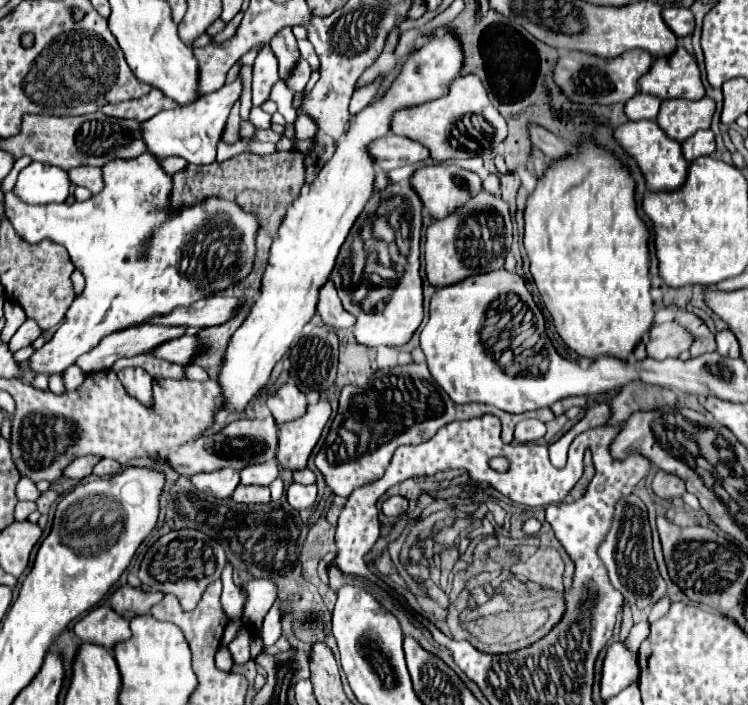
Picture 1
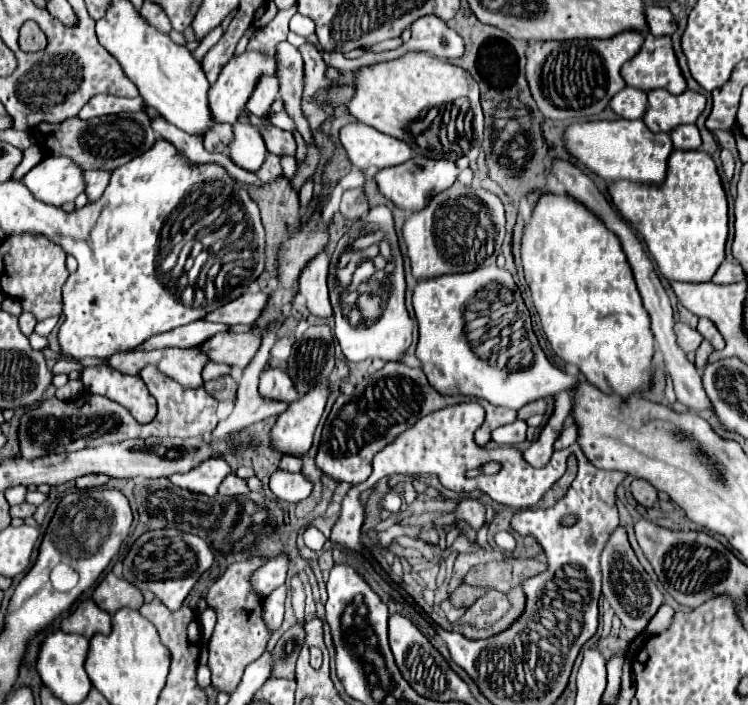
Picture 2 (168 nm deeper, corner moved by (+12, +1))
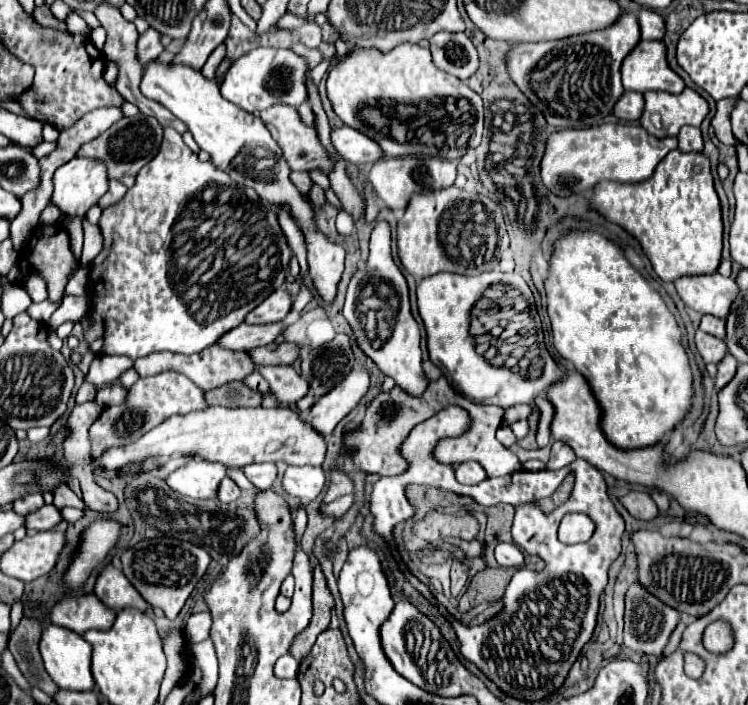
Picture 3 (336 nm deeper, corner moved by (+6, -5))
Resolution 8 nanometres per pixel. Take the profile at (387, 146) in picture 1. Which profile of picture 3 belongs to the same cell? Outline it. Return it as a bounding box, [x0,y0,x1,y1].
[330,125,382,165]

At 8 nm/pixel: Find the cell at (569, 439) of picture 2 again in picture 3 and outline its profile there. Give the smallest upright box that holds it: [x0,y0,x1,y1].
[546,441,576,471]

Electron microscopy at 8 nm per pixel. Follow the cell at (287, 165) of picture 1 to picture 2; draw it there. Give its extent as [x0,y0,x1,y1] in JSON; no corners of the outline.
[248,175,300,289]

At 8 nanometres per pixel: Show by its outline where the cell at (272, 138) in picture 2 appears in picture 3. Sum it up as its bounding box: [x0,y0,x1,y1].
[292,171,312,197]

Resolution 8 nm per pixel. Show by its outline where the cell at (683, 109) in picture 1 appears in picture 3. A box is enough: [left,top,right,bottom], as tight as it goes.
[640,89,708,137]

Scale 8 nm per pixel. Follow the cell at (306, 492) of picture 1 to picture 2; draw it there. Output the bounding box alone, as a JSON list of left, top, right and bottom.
[270,471,312,503]

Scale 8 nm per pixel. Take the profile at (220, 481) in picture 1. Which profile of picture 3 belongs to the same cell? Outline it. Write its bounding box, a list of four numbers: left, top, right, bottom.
[166,459,226,499]

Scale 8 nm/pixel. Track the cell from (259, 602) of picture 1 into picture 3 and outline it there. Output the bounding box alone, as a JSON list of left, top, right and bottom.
[294,503,306,541]

